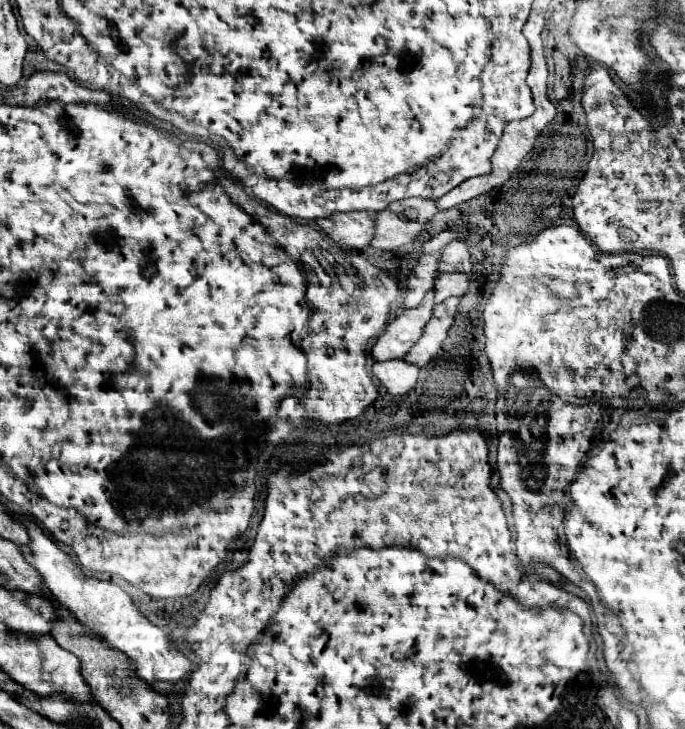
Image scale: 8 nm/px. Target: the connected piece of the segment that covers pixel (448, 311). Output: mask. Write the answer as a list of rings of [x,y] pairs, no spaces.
[[[450,297],[434,307],[434,313],[432,313],[430,321],[426,323],[422,337],[414,343],[410,353],[406,353],[404,361],[410,361],[418,367],[426,367],[438,355],[440,345],[446,339],[446,333],[454,321],[458,301],[460,301],[460,297]]]

